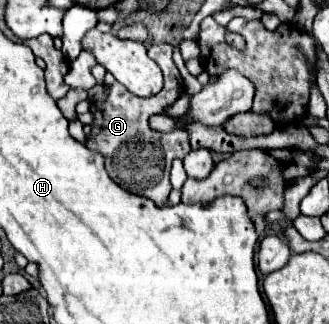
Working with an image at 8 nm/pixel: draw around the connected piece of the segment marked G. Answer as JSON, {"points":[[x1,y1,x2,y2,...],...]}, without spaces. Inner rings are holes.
{"points":[[158,44,148,48,148,56,152,56,152,60,162,68,164,74,164,88,152,98,138,98,130,94,124,86,116,86,116,82,108,86,108,98,104,102,92,104,94,124,86,142,90,150,100,152,104,156,108,176,118,186,122,186,132,194,140,194,152,200,158,208,168,206,168,194,172,190,170,186,172,160,184,158,192,150,186,132,176,130,172,134,160,134,152,132,148,126,148,118,156,112,162,112,168,104,172,104,182,90,182,76,172,60,172,52,174,46,170,44]]}

